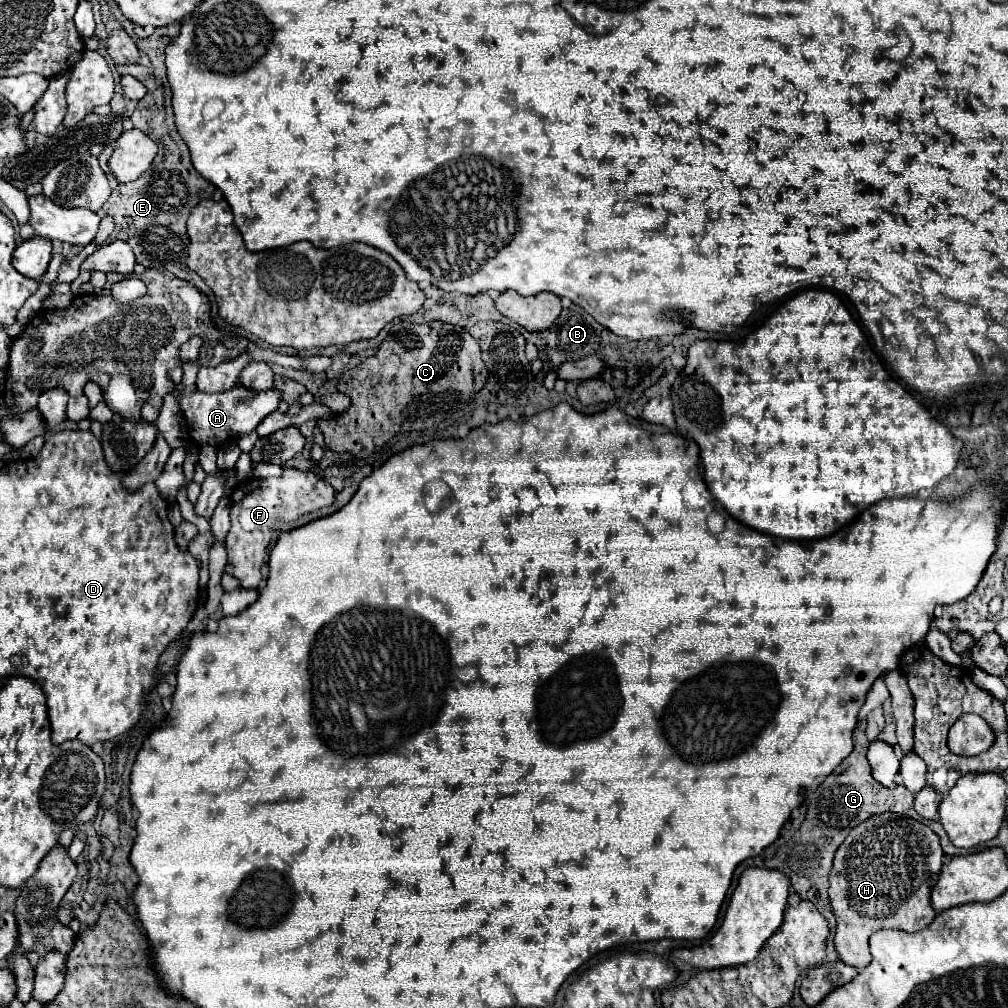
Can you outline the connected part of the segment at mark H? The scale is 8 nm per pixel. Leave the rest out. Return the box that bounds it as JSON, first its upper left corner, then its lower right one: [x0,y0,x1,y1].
[829,813,945,969]

